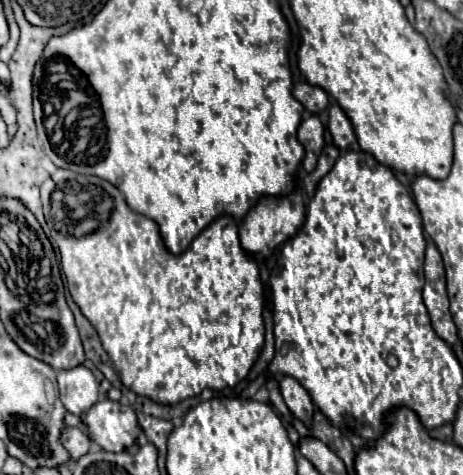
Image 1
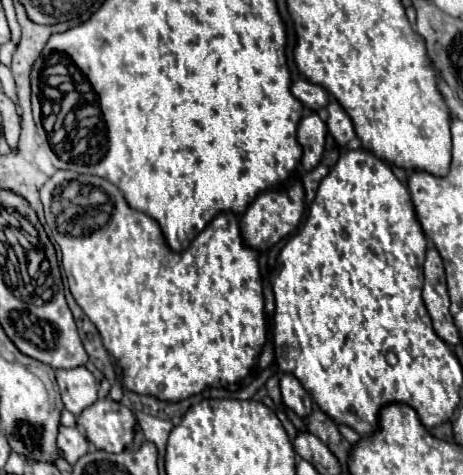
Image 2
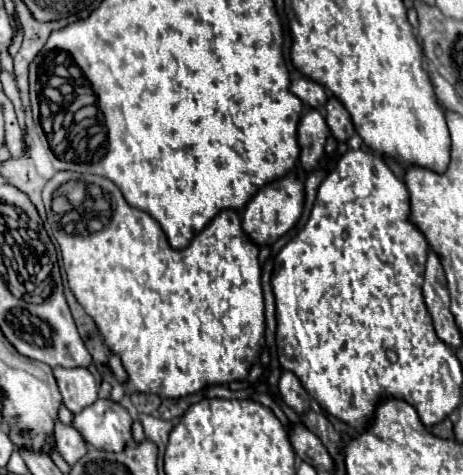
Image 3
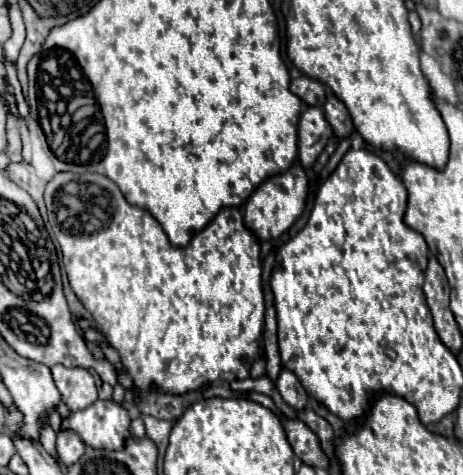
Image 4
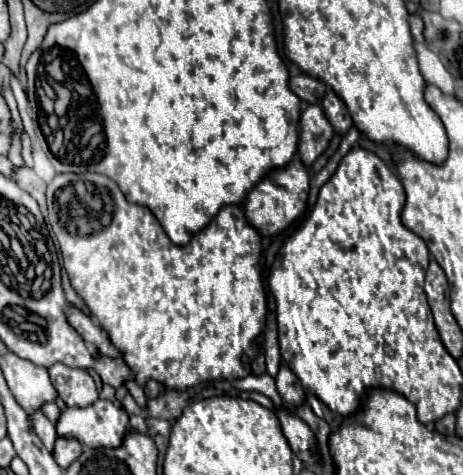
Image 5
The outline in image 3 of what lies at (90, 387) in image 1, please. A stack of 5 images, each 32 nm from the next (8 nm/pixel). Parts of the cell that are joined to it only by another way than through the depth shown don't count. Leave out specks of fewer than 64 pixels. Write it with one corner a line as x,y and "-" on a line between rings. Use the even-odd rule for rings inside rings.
54,368
54,376
62,394
64,406
78,414
98,398
96,380
88,368

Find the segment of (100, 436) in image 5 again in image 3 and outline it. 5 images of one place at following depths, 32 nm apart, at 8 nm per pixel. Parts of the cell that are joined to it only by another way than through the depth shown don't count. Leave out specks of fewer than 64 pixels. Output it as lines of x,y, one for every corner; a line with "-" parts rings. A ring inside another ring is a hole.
110,398
96,400
92,406
74,414
74,428
88,444
106,452
122,452
132,442
130,412

